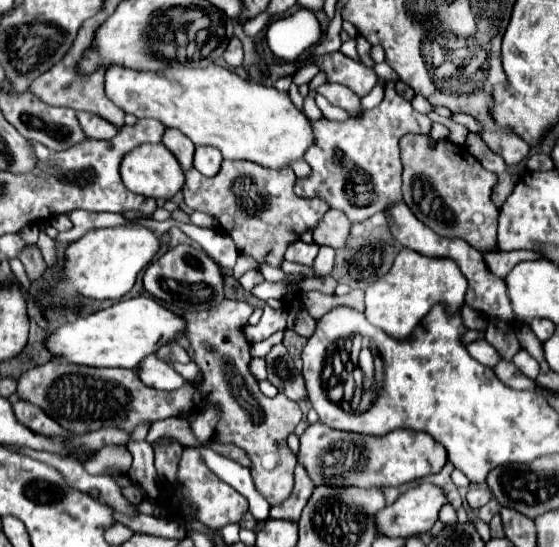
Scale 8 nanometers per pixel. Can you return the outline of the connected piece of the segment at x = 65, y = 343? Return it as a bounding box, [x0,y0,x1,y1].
[43,298,185,368]

